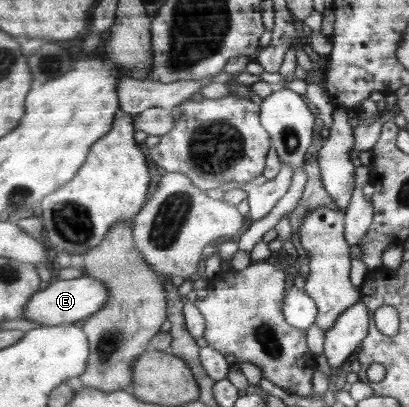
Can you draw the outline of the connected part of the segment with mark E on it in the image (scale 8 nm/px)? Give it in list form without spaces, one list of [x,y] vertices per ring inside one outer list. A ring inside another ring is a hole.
[[[89,276],[75,278],[75,280],[54,279],[51,284],[35,295],[25,306],[20,318],[32,320],[41,325],[57,326],[75,323],[78,320],[85,320],[94,315],[97,311],[106,306],[110,298],[110,290],[103,282],[97,281]]]

